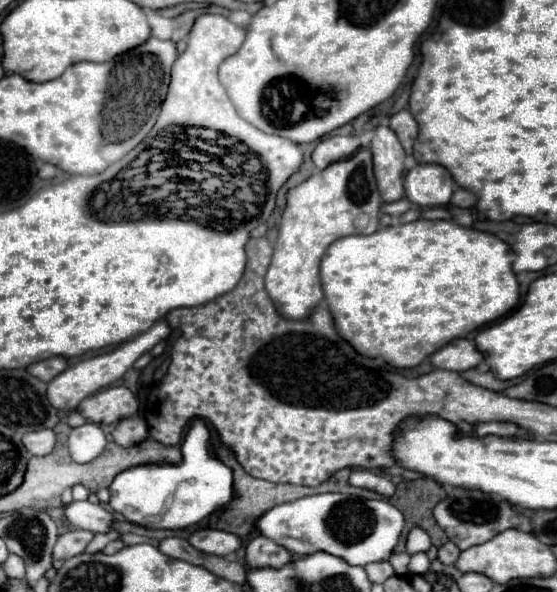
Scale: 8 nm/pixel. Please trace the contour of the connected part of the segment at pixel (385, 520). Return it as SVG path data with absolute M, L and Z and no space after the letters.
M323 493L269 509L261 521L255 521L255 529L291 553L309 555L323 551L341 557L349 565L365 567L369 563L389 561L403 531L403 515L383 499L369 501L343 493Z

